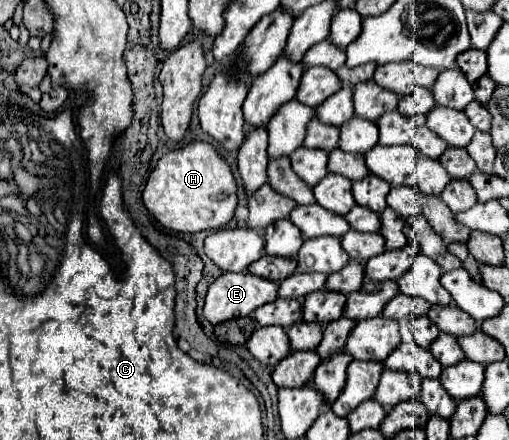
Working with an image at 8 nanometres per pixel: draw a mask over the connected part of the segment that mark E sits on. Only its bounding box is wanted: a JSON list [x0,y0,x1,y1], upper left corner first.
[204,272,278,324]

